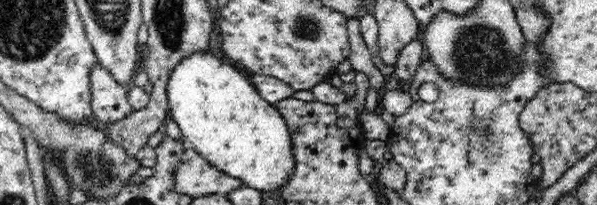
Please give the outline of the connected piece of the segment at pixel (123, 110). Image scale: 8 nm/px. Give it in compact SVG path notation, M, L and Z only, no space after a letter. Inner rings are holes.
M93 64L91 72L91 108L96 118L113 124L131 114L133 108L127 98L127 88L121 86L100 64Z

